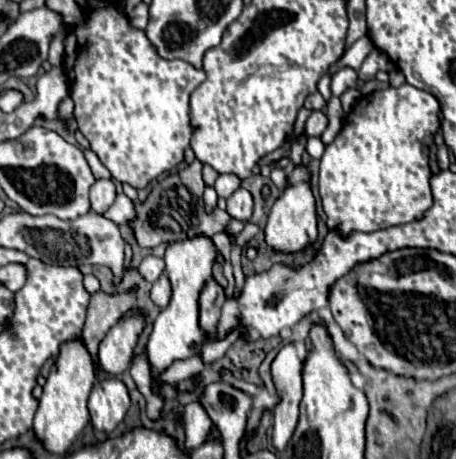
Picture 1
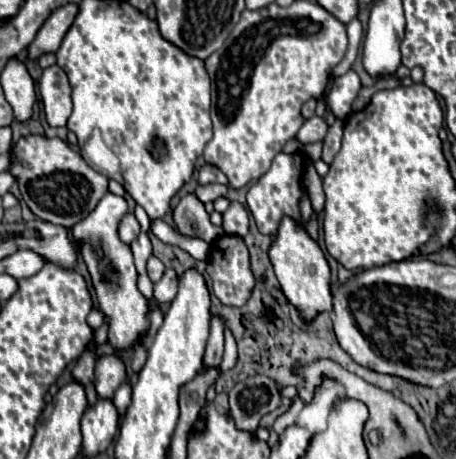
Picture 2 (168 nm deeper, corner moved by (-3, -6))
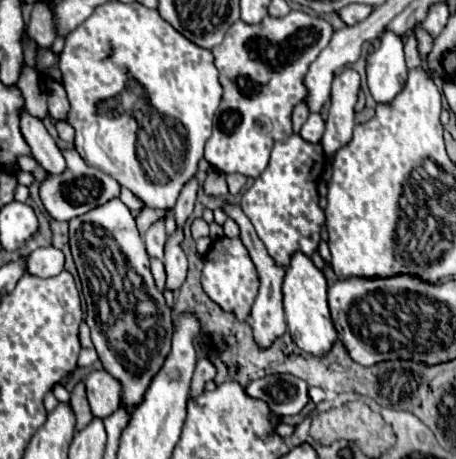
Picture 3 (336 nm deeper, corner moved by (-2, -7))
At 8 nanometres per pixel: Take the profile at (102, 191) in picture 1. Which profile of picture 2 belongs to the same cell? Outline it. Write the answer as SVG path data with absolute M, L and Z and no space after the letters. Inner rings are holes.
M107 192L99 200L97 208L87 218L83 218L81 224L73 226L75 238L83 242L83 260L93 278L99 310L103 310L103 314L111 318L109 342L117 352L133 346L149 328L147 300L137 290L137 272L131 250L129 246L123 246L123 242L119 242L119 236L115 234L115 226L119 224L119 218L123 218L123 214L127 214L125 198Z

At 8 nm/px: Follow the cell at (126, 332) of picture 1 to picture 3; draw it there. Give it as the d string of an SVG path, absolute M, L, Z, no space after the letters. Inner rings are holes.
M104 369L102 371L92 371L86 377L84 385L86 385L86 393L88 393L90 411L92 411L94 417L106 419L118 409L122 387L114 377L106 375Z

